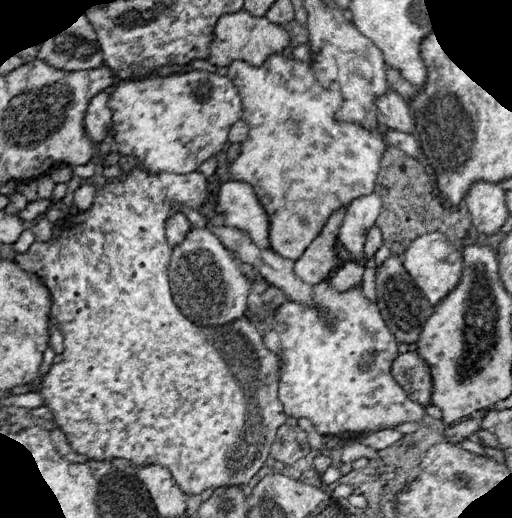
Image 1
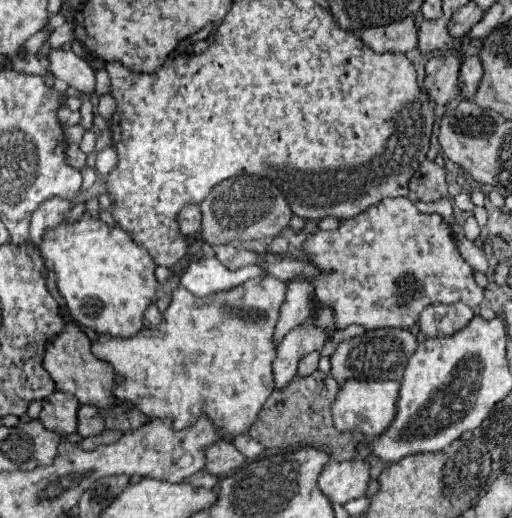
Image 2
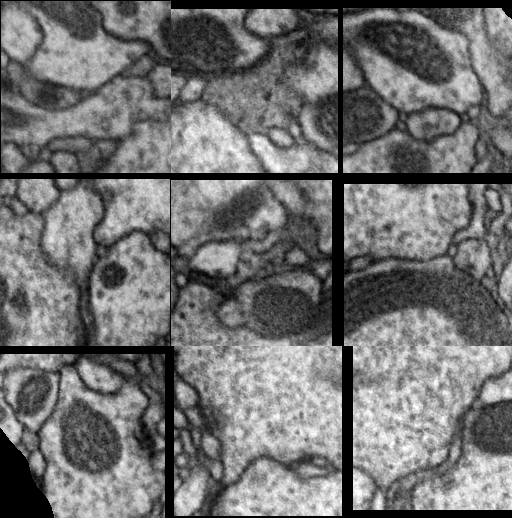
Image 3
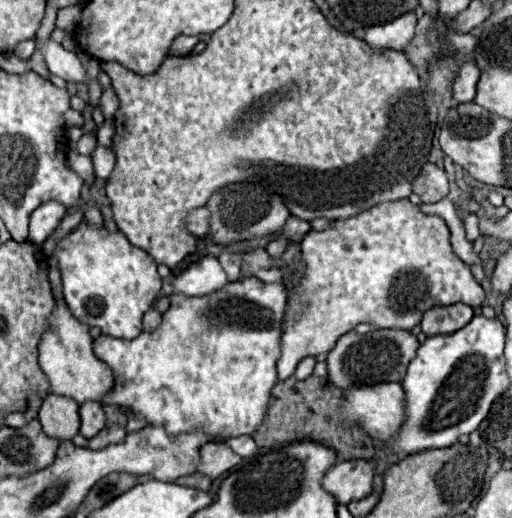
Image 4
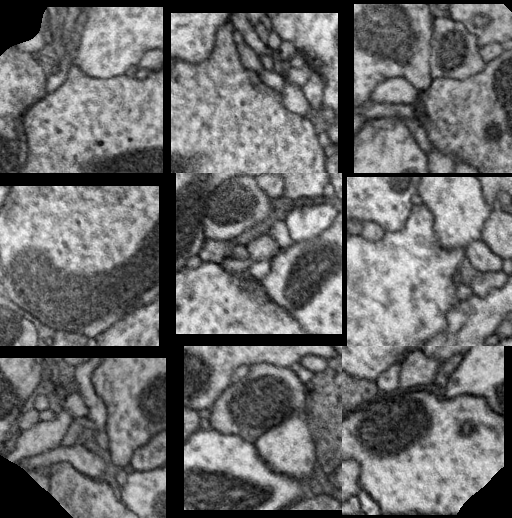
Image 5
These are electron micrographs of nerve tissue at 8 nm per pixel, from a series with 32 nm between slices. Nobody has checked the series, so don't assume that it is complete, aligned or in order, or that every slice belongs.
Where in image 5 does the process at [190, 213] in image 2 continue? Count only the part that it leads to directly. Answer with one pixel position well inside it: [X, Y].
[272, 186]

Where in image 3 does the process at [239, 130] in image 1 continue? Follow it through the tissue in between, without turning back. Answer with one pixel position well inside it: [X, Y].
[162, 240]

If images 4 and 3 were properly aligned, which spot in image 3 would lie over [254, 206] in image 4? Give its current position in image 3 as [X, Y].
[291, 303]

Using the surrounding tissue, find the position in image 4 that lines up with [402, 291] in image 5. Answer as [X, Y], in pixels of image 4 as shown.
[174, 381]

